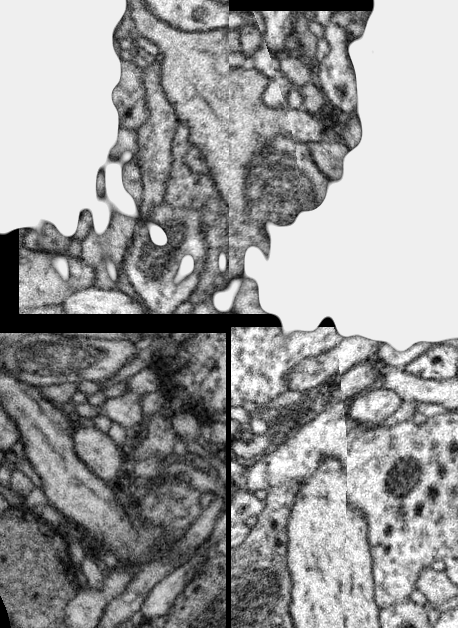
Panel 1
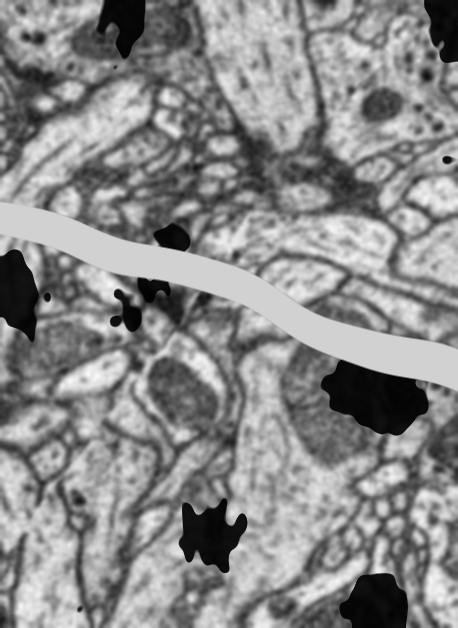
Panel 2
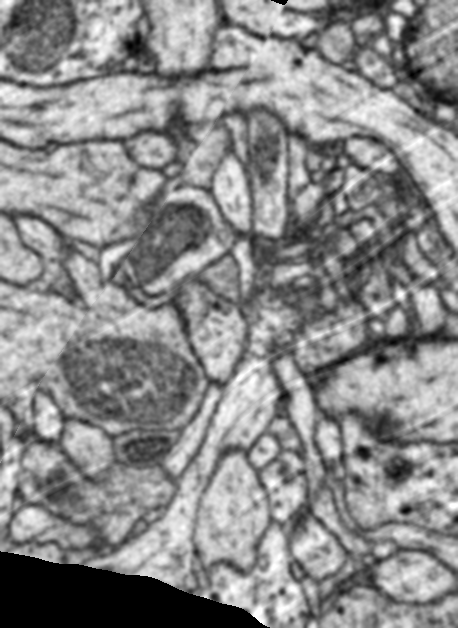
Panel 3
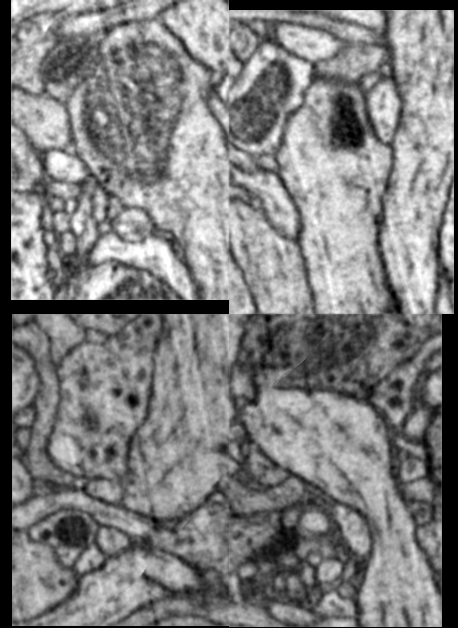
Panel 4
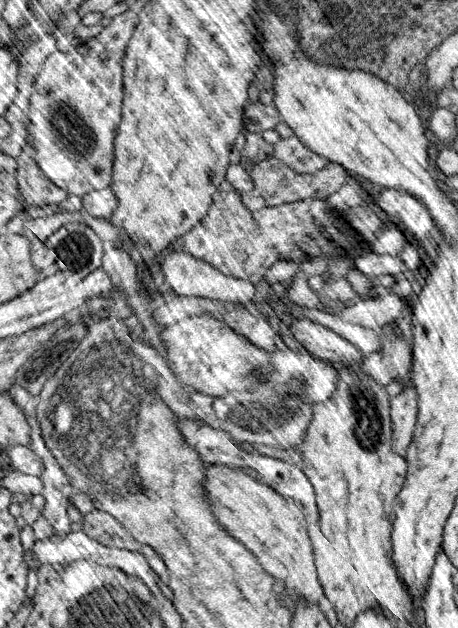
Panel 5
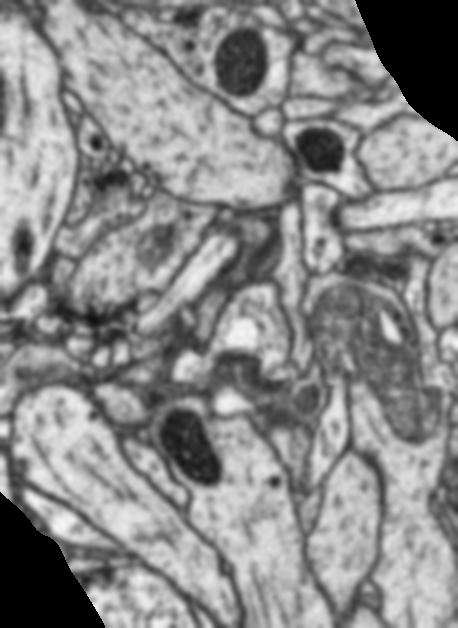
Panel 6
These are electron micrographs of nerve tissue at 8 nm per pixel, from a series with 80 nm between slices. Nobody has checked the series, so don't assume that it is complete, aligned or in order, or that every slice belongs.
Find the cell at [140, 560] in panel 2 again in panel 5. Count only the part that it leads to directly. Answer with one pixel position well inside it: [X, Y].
[277, 530]

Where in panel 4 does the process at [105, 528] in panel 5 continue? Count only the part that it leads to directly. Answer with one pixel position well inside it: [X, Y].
[133, 224]

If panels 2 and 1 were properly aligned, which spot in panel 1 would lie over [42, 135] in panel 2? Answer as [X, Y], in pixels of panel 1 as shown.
[114, 557]

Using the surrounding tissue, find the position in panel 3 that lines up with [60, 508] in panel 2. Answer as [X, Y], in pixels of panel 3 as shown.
[69, 133]

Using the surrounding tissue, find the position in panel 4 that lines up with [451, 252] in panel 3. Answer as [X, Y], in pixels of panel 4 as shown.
[267, 454]

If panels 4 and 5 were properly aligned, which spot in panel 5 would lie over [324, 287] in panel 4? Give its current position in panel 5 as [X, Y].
[322, 551]

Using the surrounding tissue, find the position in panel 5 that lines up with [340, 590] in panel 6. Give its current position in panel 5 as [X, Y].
[302, 565]

